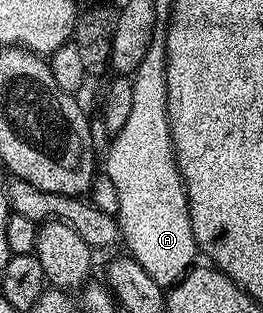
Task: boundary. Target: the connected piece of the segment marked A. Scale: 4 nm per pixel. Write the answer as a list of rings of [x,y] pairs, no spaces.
[[[144,58],[141,72],[147,76],[143,84],[135,80],[133,110],[119,132],[114,133],[111,149],[107,152],[107,176],[115,187],[115,200],[119,203],[117,219],[122,239],[130,255],[143,267],[145,274],[153,278],[164,290],[179,283],[196,263],[197,245],[187,201],[187,188],[177,166],[175,147],[167,113],[167,60]]]

